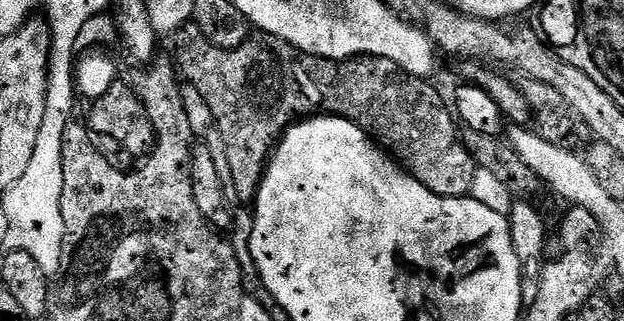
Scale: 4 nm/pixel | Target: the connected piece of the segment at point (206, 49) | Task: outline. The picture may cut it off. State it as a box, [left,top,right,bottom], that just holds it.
[176,22,478,201]

